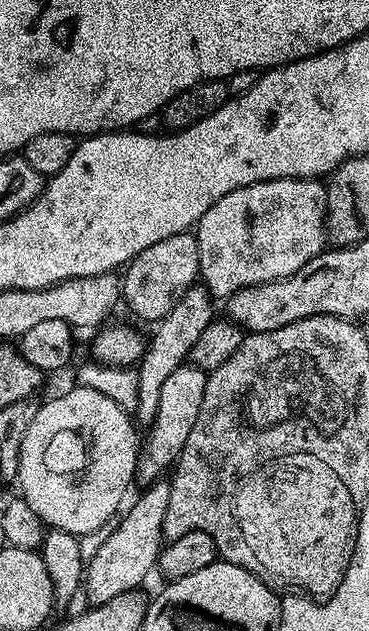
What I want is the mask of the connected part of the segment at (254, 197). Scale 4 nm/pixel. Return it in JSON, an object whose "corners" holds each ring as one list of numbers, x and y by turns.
{"corners":[[319,179,267,180,239,188,210,206,194,229,200,251,200,276,216,298,227,298,256,284,284,280,307,268,314,257,325,251,327,227,328,189]]}

